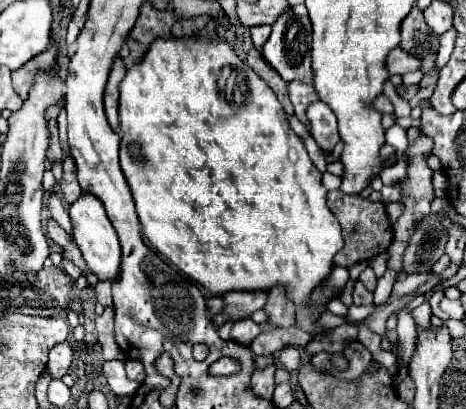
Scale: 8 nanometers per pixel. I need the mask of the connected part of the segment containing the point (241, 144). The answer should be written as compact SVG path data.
M199 36L177 40L177 38L157 38L147 54L143 56L143 62L139 66L133 66L125 80L121 82L121 98L119 98L119 122L121 122L121 170L125 174L125 180L131 188L131 196L135 202L135 210L143 228L143 234L147 240L163 254L167 256L183 274L187 274L191 280L201 284L211 294L225 294L231 290L241 292L267 292L273 286L281 284L289 296L289 300L295 304L295 326L305 330L307 334L329 334L329 330L321 328L317 322L321 314L327 310L327 302L323 306L317 306L311 298L311 294L325 284L333 270L333 258L343 246L341 226L337 218L327 208L327 190L321 184L321 172L313 166L309 160L309 154L303 146L303 140L291 130L287 122L287 114L283 106L277 102L277 96L269 86L253 74L253 70L231 50L227 42L221 40L205 40Z

